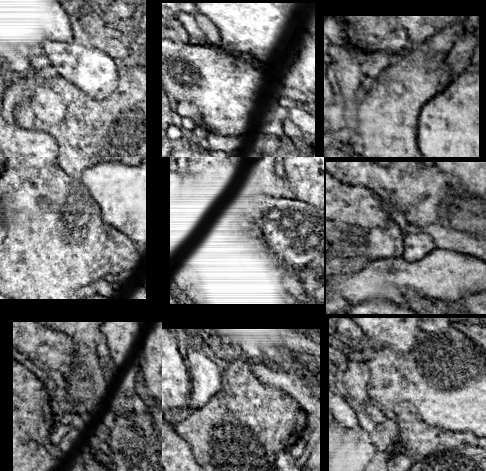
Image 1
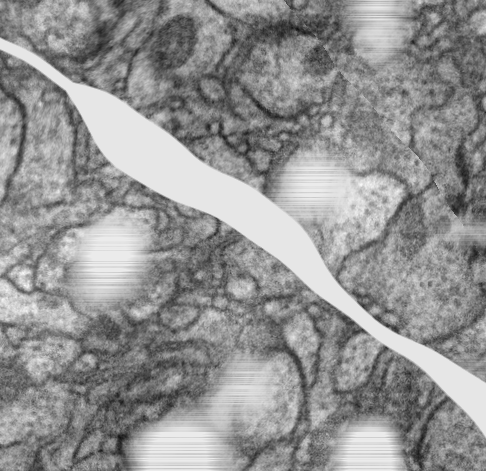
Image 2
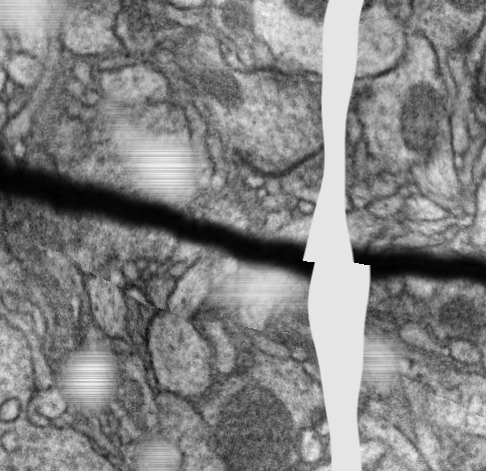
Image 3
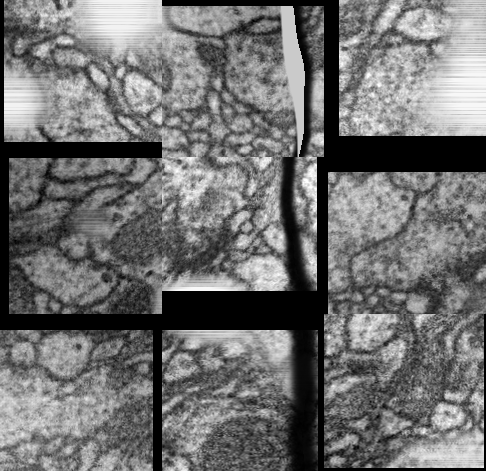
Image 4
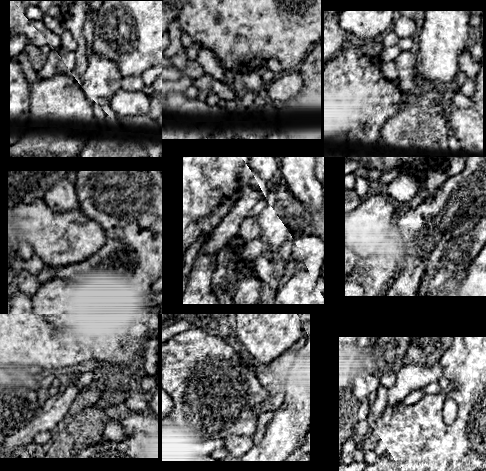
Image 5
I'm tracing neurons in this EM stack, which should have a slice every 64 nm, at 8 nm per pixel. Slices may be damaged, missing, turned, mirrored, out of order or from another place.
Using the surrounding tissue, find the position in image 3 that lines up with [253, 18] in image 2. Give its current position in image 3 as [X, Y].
[308, 74]

